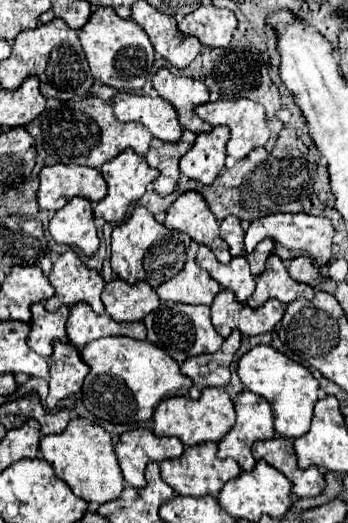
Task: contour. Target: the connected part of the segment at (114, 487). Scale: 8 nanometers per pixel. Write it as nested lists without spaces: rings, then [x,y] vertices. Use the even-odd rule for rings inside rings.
[[[77,417],[63,433],[45,435],[41,439],[41,455],[55,469],[57,477],[67,481],[73,493],[91,505],[103,505],[119,497],[119,493],[125,489],[125,479],[115,457],[111,435],[87,419]]]

